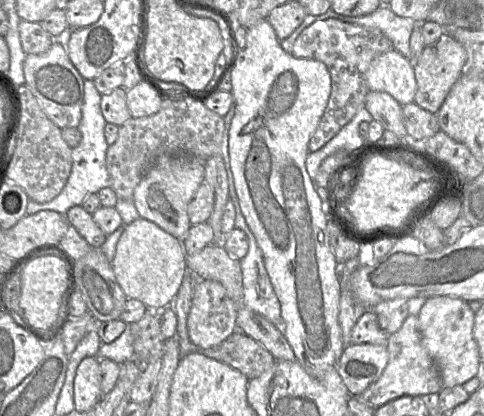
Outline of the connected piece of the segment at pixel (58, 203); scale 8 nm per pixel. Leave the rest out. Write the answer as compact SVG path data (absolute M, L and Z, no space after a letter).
M84 80L84 101L82 117L78 125L82 138L78 146L72 149L72 167L62 191L51 201L39 203L29 199L26 214L35 214L42 210L54 210L65 215L69 208L82 205L83 201L92 193L97 193L104 187L111 187L111 178L106 167L106 152L109 145L106 142L104 128L106 120L101 111L102 94L96 89L93 80Z

